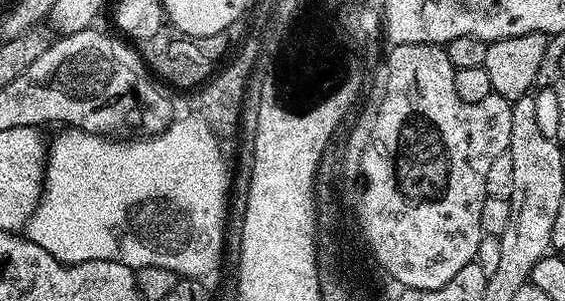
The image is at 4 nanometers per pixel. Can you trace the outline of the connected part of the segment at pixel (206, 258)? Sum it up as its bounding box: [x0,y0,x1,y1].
[26,117,230,277]

